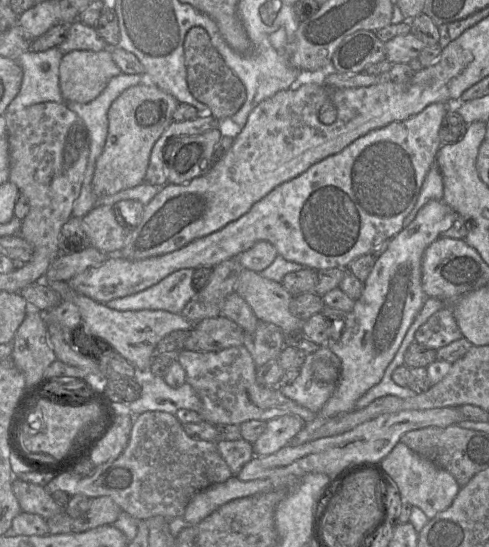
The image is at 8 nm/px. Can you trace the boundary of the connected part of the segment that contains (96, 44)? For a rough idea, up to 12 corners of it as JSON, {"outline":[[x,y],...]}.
{"outline":[[76,20],[57,48],[63,55],[107,48],[95,27]]}

